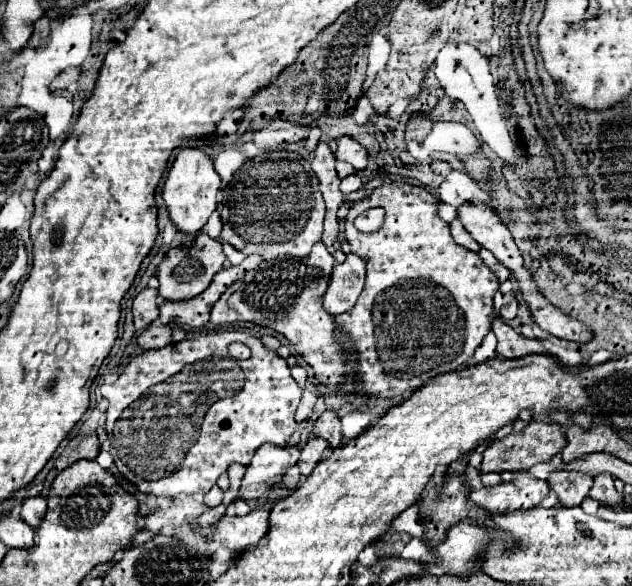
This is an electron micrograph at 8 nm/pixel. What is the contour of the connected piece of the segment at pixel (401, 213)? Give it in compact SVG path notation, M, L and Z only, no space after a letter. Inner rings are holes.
M389 182L375 188L369 198L353 202L349 208L345 218L345 236L351 244L351 252L367 258L367 280L357 304L349 312L335 316L335 324L355 348L357 372L353 374L353 386L359 396L389 398L405 394L403 390L407 390L405 384L409 378L421 378L423 384L427 378L457 370L467 358L473 356L483 336L491 330L491 316L495 316L493 296L499 290L499 280L483 264L479 254L451 240L447 224L437 216L437 202L437 196L421 186ZM373 206L385 208L385 222L381 230L363 234L353 226L353 220ZM381 374L389 376L391 380L383 380Z

